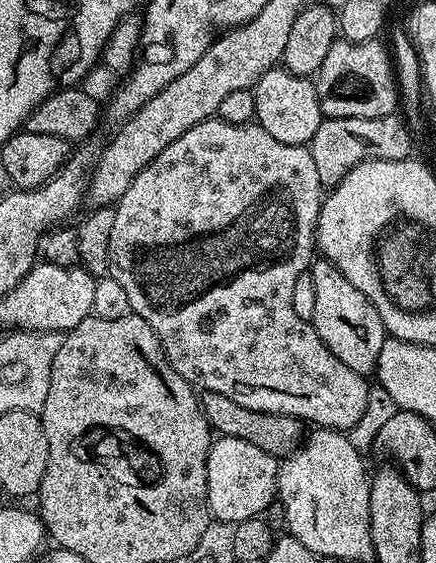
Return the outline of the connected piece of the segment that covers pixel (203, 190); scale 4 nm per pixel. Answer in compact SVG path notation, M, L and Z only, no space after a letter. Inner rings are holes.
M194 129L186 130L182 138L170 142L162 154L154 158L143 170L130 182L126 194L116 201L114 205L114 228L110 233L109 244L109 266L108 271L111 278L116 279L118 287L124 291L124 296L128 299L128 304L135 315L140 316L154 330L154 334L160 340L160 345L164 348L166 358L182 378L186 378L188 383L199 386L201 389L218 394L226 394L226 398L231 398L234 402L246 406L255 412L269 412L270 414L286 414L295 416L301 422L307 422L316 428L331 428L333 430L349 430L364 416L364 411L368 408L368 380L358 375L346 362L338 362L334 354L318 338L311 322L298 318L294 314L294 282L299 276L305 275L306 269L311 262L306 256L314 256L311 252L306 252L306 248L290 248L284 246L288 240L288 232L282 228L274 230L274 218L272 216L262 216L262 206L260 204L260 194L258 192L248 192L248 178L242 178L238 172L230 170L228 166L208 166L208 154L206 150L200 150L204 144L204 138L196 136ZM272 224L270 232L256 232L258 226Z

